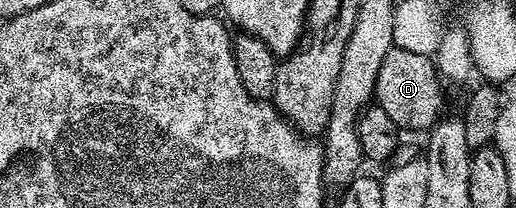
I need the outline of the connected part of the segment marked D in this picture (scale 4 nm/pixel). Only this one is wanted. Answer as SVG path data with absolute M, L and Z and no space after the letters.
M394 45L388 56L384 56L384 62L380 64L373 101L380 108L384 108L384 112L388 112L388 116L392 116L394 123L403 131L426 132L443 117L442 86L444 87L443 79L434 67L431 55L408 52Z

